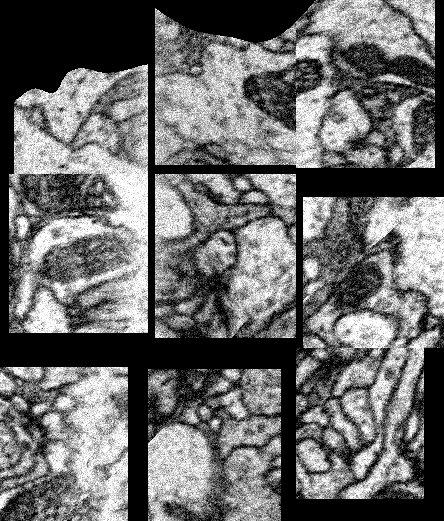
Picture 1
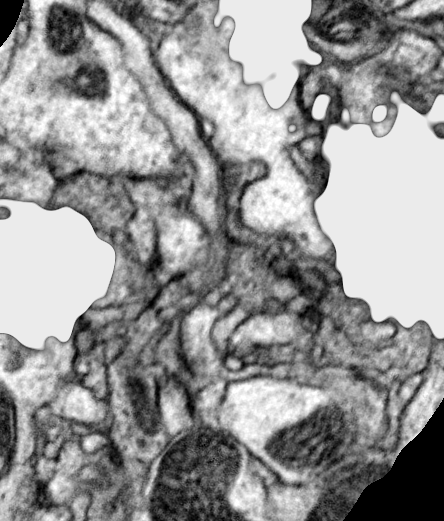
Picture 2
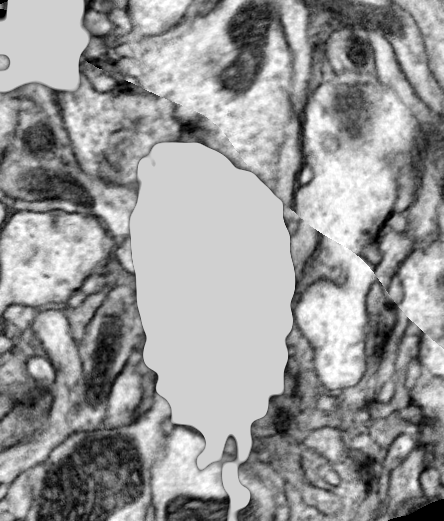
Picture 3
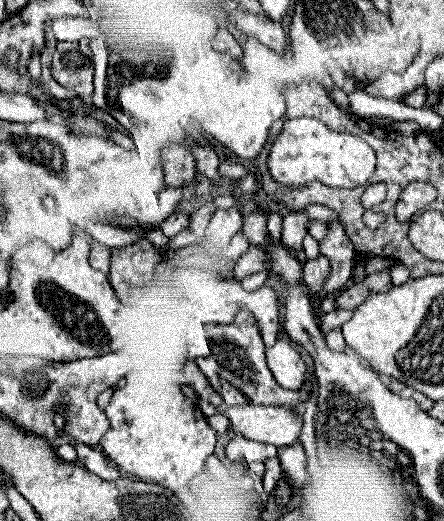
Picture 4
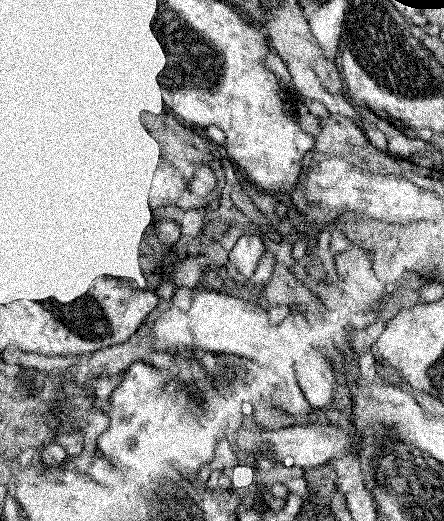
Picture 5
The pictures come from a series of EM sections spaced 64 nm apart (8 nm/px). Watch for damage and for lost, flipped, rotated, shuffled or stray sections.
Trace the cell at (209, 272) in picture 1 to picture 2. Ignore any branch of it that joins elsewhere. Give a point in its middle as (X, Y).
(141, 230)

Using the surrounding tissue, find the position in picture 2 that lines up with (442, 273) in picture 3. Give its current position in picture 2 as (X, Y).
(377, 95)

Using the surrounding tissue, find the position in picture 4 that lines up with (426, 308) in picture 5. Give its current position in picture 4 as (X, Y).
(395, 289)

